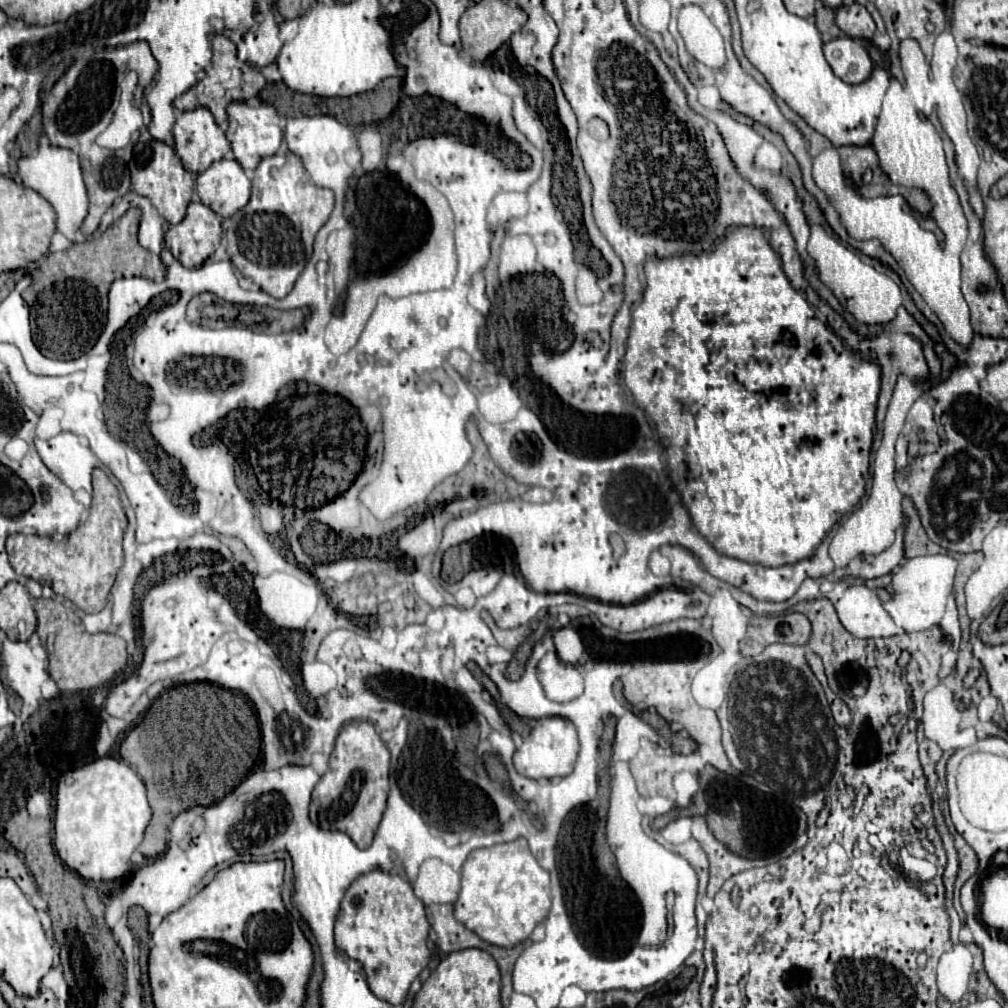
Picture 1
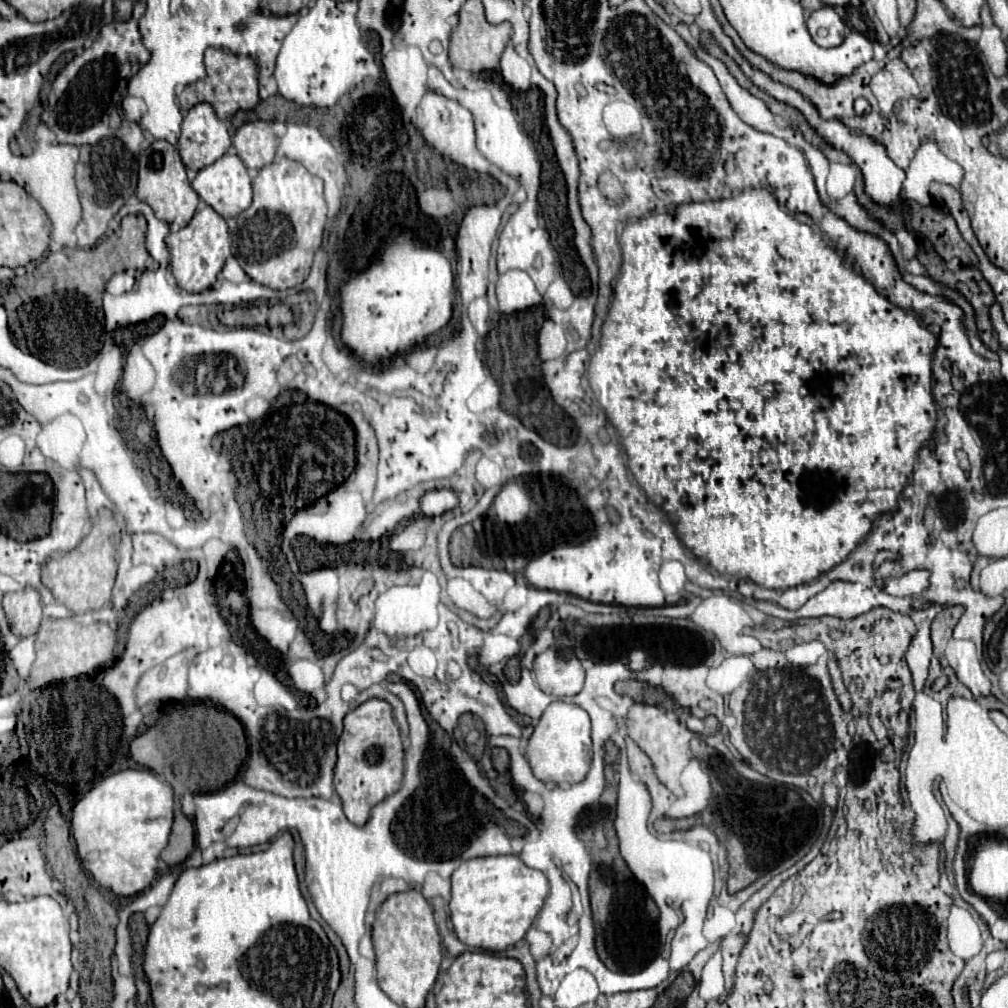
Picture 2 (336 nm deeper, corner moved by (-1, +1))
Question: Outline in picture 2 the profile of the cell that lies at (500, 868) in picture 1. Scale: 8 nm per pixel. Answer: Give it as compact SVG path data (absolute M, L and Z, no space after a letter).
M516 855L468 859L452 873L450 911L454 933L468 947L506 951L526 935L548 893L550 885L544 873L526 867Z

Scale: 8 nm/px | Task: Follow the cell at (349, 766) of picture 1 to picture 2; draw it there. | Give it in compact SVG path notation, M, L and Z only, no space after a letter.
M368 699L344 717L344 731L338 739L338 761L334 767L334 785L370 785L364 797L346 801L344 813L350 823L366 825L374 805L400 789L404 769L404 749L392 707L382 699Z

